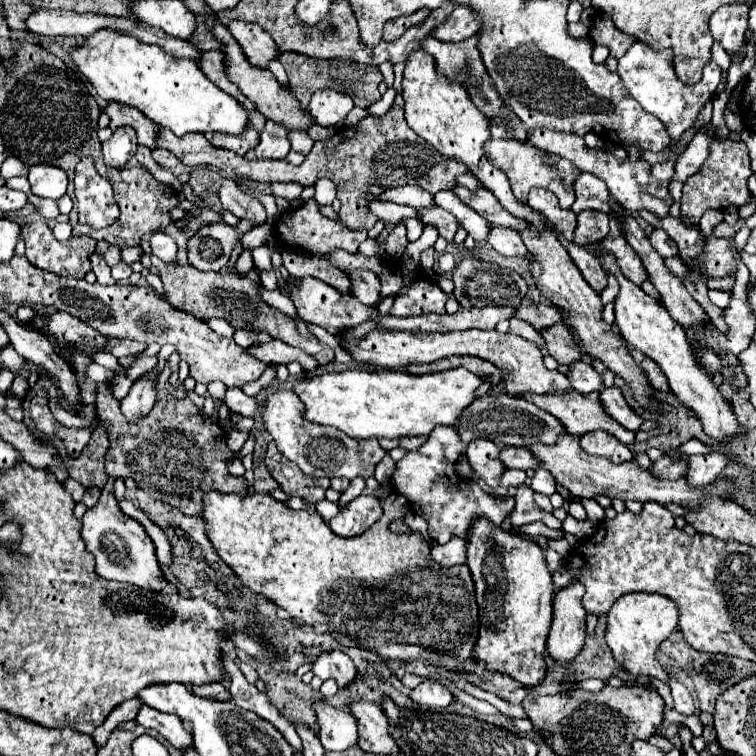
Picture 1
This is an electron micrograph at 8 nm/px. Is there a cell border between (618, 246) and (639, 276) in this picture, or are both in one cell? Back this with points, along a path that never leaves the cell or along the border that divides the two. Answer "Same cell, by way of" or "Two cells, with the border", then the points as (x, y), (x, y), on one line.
Same cell, by way of (628, 258)

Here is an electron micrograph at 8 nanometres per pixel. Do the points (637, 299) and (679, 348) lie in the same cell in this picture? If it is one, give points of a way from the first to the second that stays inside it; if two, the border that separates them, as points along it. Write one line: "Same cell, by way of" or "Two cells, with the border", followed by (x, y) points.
Same cell, by way of (674, 349)

